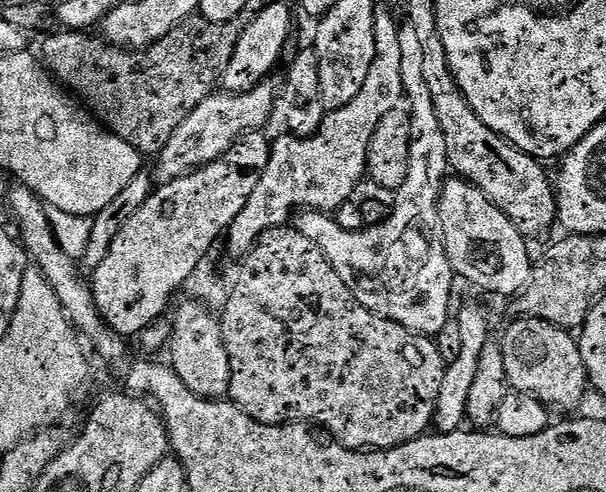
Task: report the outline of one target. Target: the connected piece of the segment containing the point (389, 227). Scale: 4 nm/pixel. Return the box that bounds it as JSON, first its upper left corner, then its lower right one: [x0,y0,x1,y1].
[294,26,454,337]

